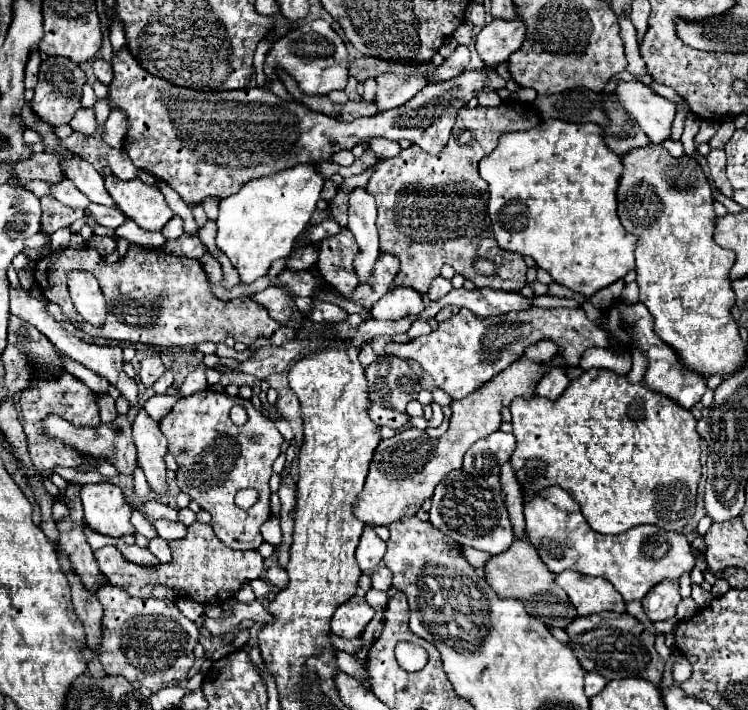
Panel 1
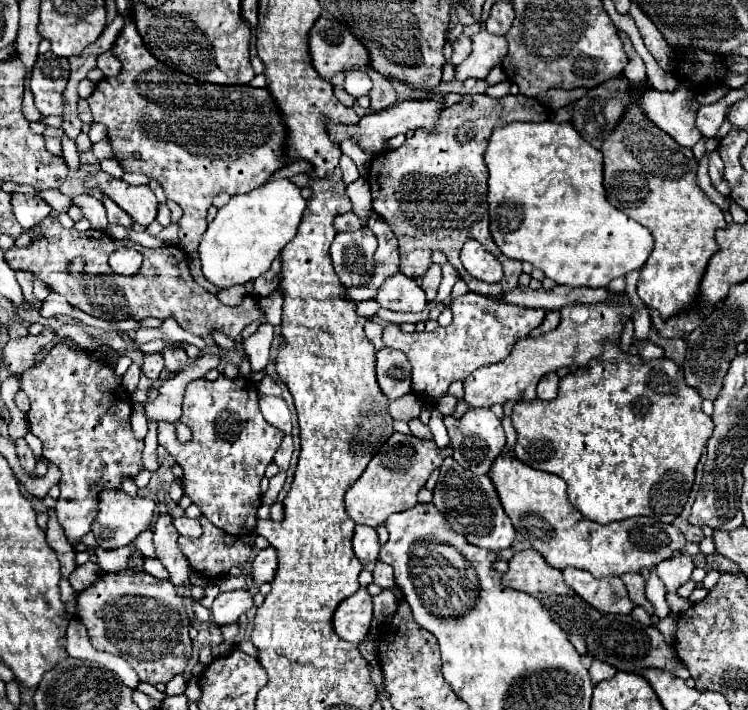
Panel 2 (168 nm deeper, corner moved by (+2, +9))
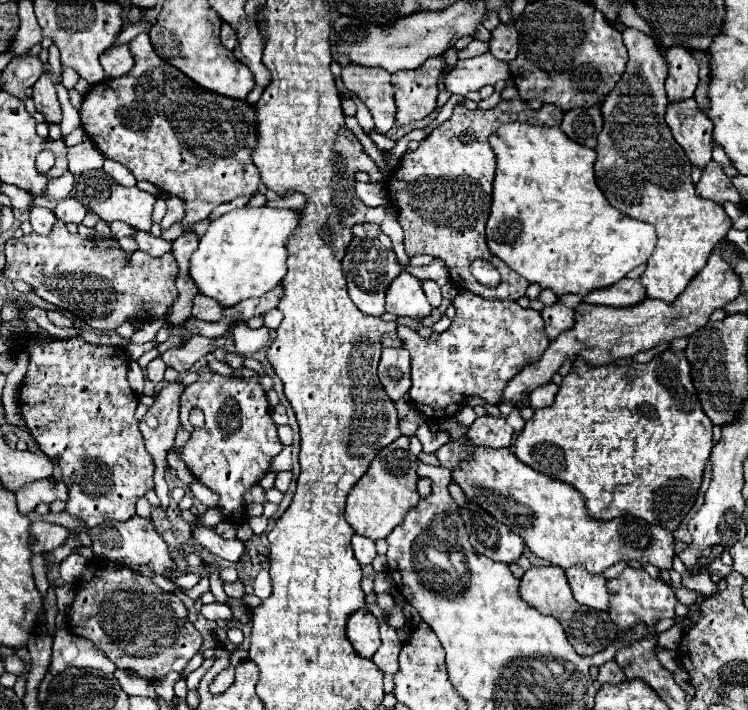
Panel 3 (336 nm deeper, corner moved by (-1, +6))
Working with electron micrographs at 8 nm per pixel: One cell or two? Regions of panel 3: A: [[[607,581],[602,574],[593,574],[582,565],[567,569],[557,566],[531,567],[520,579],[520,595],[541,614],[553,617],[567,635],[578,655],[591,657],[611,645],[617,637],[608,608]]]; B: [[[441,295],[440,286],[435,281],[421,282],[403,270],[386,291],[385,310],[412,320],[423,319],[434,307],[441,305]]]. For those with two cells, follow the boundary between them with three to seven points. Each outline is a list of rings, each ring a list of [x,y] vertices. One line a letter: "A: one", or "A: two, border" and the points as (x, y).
A: two, border (564, 569), (564, 576), (574, 598), (585, 606), (590, 606), (597, 610), (605, 610)
B: two, border (422, 282), (423, 293), (433, 307)

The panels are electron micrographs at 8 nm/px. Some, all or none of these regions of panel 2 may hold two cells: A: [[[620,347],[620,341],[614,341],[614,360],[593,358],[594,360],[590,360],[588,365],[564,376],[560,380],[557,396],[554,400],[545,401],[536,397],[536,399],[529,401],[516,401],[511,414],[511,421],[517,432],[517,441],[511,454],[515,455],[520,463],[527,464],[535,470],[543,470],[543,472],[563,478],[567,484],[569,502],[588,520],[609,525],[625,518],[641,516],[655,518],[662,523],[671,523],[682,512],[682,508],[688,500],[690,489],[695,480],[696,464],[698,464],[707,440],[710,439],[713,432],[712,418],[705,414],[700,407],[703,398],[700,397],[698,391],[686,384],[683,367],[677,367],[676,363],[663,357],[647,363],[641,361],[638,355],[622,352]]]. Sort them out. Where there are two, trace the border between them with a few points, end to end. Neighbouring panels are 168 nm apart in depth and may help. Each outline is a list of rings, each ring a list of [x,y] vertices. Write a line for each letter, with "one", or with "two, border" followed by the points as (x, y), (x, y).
A: one

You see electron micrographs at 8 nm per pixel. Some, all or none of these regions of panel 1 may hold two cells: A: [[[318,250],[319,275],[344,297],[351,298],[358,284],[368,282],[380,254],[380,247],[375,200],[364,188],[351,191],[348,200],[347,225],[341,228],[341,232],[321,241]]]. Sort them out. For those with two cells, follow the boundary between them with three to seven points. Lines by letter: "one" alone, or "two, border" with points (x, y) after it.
A: two, border (345, 225), (352, 233), (358, 246), (358, 252), (353, 259), (353, 266), (359, 283)

